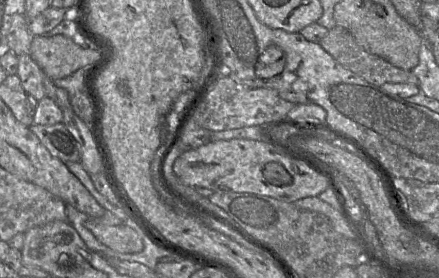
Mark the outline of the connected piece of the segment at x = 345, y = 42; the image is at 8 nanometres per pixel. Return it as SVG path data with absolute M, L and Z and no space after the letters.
M340 26L330 29L319 44L340 65L372 85L403 83L420 87L420 80L412 71L395 67L385 59L366 52L351 33Z

